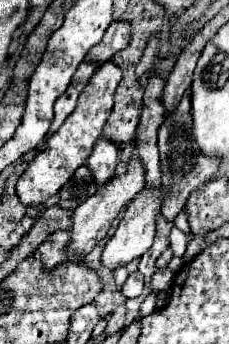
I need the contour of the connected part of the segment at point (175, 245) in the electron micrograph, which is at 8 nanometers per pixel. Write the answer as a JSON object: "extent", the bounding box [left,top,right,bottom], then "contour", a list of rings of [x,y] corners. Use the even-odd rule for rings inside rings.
{"extent":[170,230,188,256],"contour":[[[172,230],[172,238],[170,238],[170,248],[174,252],[174,256],[184,256],[186,254],[186,242],[188,242],[188,236],[184,236],[180,230]]]}

